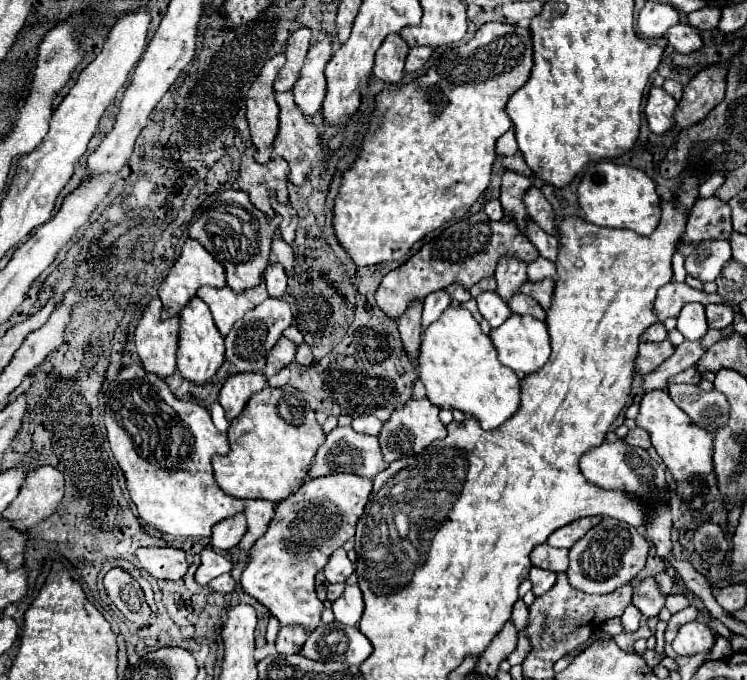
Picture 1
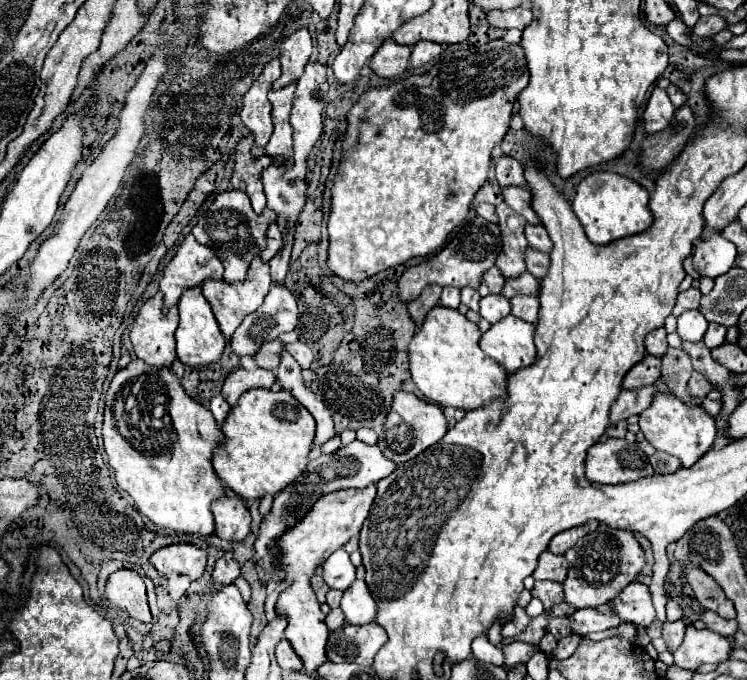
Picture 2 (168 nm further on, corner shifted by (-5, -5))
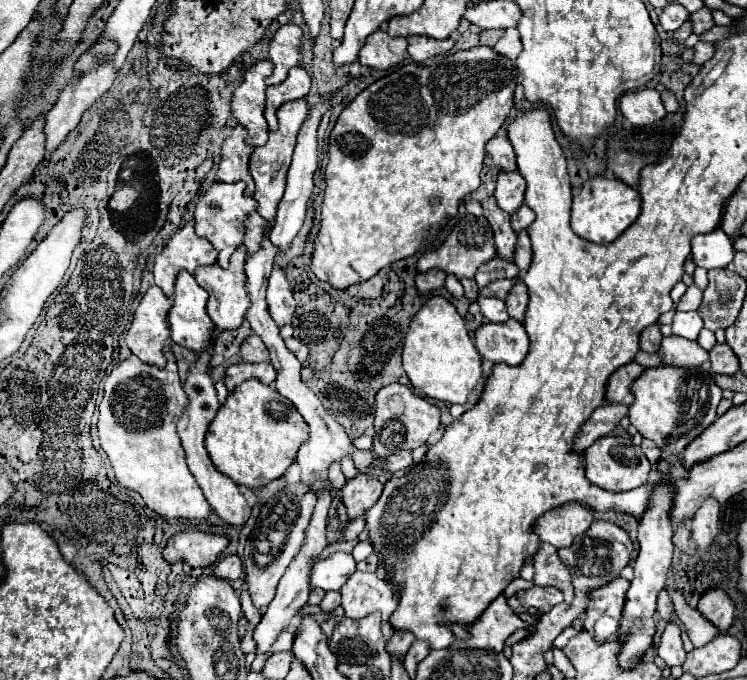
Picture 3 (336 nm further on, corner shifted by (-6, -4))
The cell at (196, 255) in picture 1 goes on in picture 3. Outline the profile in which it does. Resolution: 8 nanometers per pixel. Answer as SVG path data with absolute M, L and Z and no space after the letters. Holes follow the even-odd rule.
M186 223L168 245L162 249L162 253L154 259L154 281L156 285L172 297L176 275L180 269L186 269L188 273L196 273L196 267L202 265L214 265L218 261L218 251L202 237L194 233L194 223Z

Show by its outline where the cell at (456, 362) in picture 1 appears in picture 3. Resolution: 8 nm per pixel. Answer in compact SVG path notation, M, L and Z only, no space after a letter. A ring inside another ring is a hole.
M430 297L426 305L414 315L402 349L404 371L414 389L424 397L444 401L448 405L468 403L470 393L482 379L480 361L480 353L476 351L456 307L444 297Z

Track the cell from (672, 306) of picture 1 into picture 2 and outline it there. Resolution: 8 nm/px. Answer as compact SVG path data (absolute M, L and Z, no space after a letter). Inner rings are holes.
M689 288L685 292L679 292L675 308L673 308L673 316L681 316L685 310L697 308L699 306L699 298L701 298L701 292L697 288Z

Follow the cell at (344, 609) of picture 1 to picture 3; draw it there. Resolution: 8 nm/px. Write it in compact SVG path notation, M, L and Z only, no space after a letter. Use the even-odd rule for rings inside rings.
M356 571L340 589L342 607L346 617L362 619L370 613L380 611L382 619L388 621L392 611L398 605L398 597L390 589L386 581L382 581L376 573L360 573Z

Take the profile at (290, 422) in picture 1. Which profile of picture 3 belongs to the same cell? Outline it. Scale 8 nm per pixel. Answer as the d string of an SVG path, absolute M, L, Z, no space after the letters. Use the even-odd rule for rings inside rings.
M250 379L236 387L218 409L206 433L206 449L214 467L236 485L260 489L284 475L296 461L296 451L304 439L308 439L308 425L292 407L292 401L284 399L276 389Z

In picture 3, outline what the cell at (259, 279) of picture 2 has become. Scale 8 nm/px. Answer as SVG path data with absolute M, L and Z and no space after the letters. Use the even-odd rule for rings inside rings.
M240 245L232 259L230 259L230 267L222 269L220 265L210 265L210 267L198 267L196 269L196 281L200 287L204 287L208 291L208 315L214 321L214 325L220 331L234 331L236 327L242 325L242 321L246 319L246 311L248 311L248 289L244 287L244 259L246 259L246 251L244 245Z

